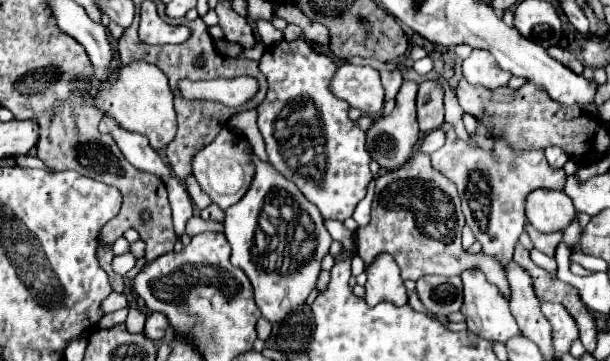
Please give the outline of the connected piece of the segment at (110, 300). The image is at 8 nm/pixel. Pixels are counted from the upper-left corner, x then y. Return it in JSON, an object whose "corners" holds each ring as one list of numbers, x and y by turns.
{"corners":[[113,291,104,301,102,301,101,309,105,314,109,313,109,309,121,309,128,305,127,298,122,293]]}

